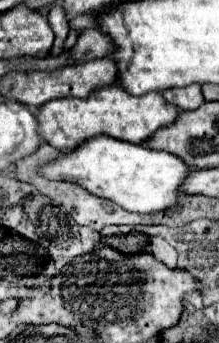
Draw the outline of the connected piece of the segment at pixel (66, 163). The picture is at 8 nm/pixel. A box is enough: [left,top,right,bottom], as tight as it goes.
[41,136,193,214]

